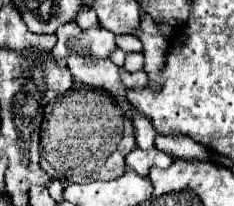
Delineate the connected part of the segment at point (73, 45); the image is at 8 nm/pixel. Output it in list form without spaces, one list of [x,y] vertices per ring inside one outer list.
[[[67,23],[59,29],[57,37],[59,37],[59,41],[53,49],[53,55],[63,63],[65,63],[67,51],[77,51],[87,57],[105,59],[117,47],[115,35],[101,25],[81,29],[77,23]]]

